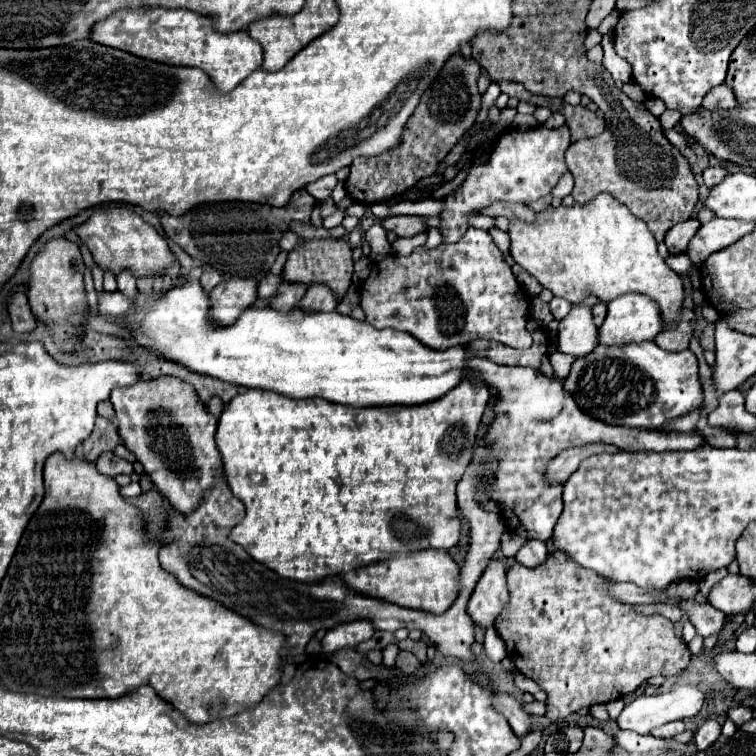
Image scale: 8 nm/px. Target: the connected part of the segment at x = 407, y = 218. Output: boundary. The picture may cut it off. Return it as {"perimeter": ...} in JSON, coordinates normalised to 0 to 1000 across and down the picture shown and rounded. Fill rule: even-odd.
{"perimeter":[[[529,284],[529,287],[513,287],[503,292],[508,306],[519,306],[526,313],[548,313],[563,303],[561,292],[550,284]]]}

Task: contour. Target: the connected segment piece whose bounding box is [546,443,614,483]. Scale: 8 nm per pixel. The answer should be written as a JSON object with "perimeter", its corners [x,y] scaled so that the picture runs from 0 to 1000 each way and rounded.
{"perimeter":[[[786,586],[786,589],[770,589],[770,591],[749,594],[738,604],[733,604],[728,610],[725,623],[722,623],[722,631],[728,636],[735,636],[735,639],[749,639],[751,631],[765,620],[767,610],[772,610],[780,602],[796,599],[796,597],[807,597],[810,599],[812,591],[810,589],[799,589],[799,586]]]}

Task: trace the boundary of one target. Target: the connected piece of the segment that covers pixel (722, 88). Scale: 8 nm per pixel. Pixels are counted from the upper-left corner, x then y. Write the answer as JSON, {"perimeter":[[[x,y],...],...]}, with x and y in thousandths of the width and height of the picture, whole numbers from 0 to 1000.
{"perimeter":[[[950,112],[947,118],[942,118],[942,123],[937,123],[937,128],[931,128],[929,139],[931,139],[934,147],[971,144],[974,142],[974,128],[971,128],[968,118],[963,118],[963,112]]]}

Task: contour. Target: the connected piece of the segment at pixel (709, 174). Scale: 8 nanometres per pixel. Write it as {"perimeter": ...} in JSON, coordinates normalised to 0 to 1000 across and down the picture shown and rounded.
{"perimeter":[[[937,221],[931,224],[931,242],[937,250],[947,247],[958,234],[963,231],[963,224],[960,221]]]}

